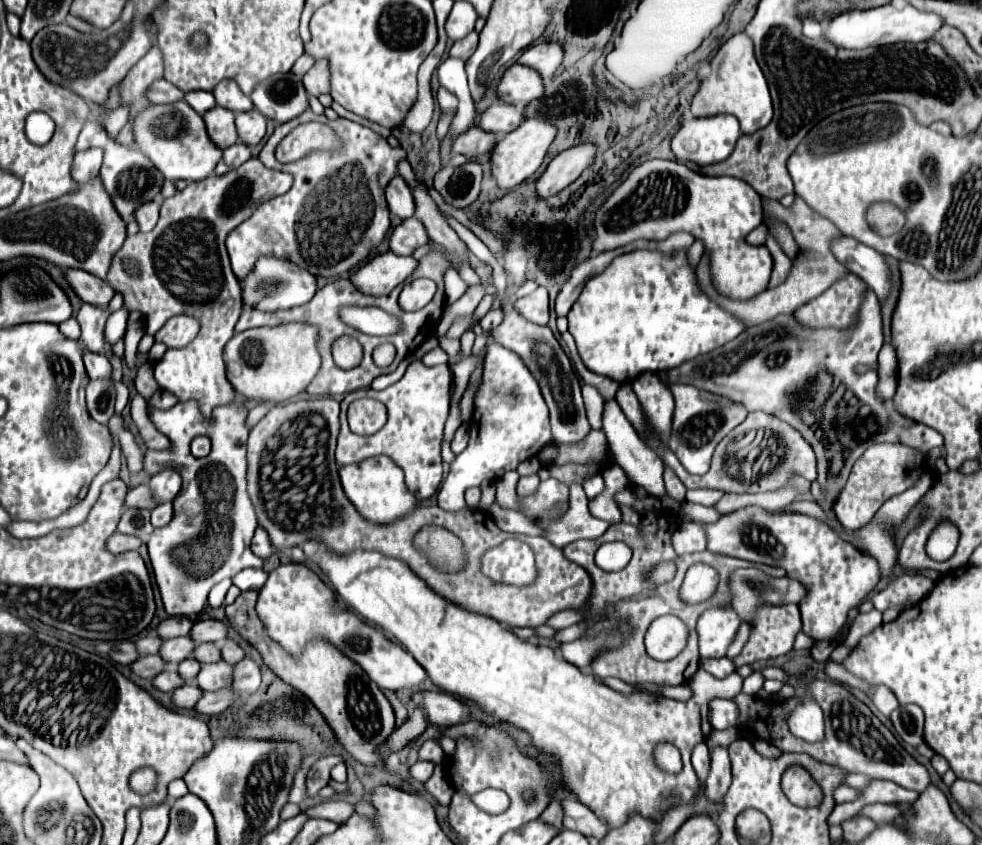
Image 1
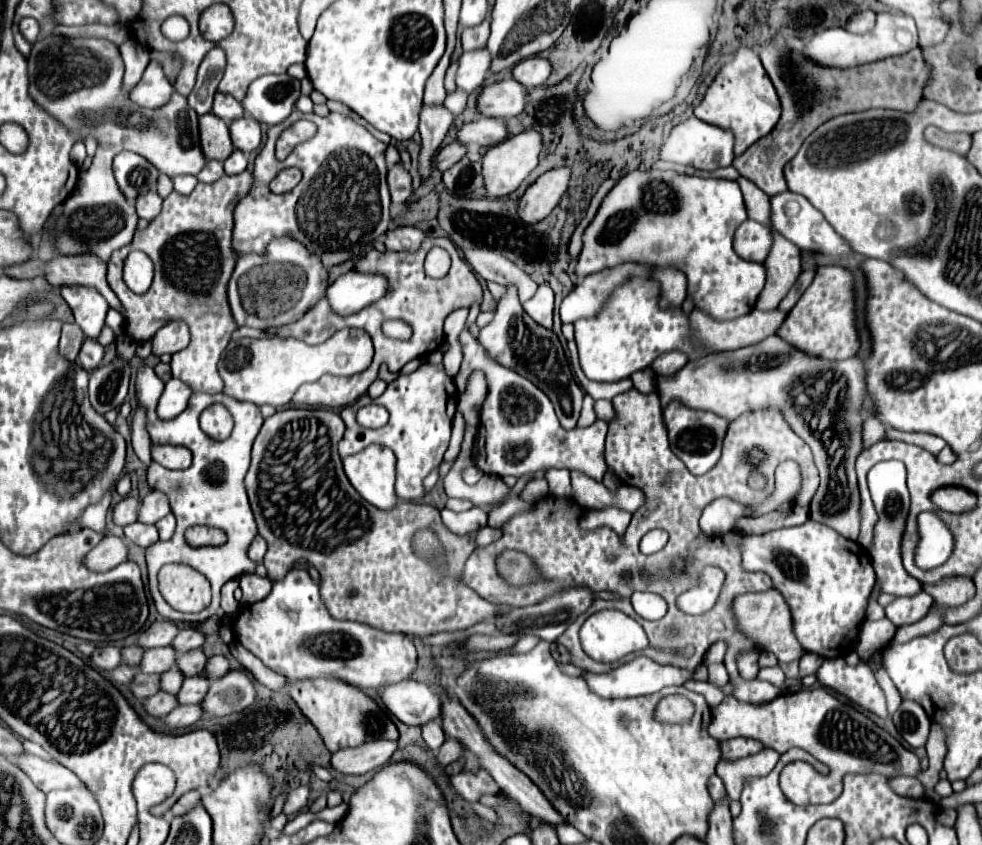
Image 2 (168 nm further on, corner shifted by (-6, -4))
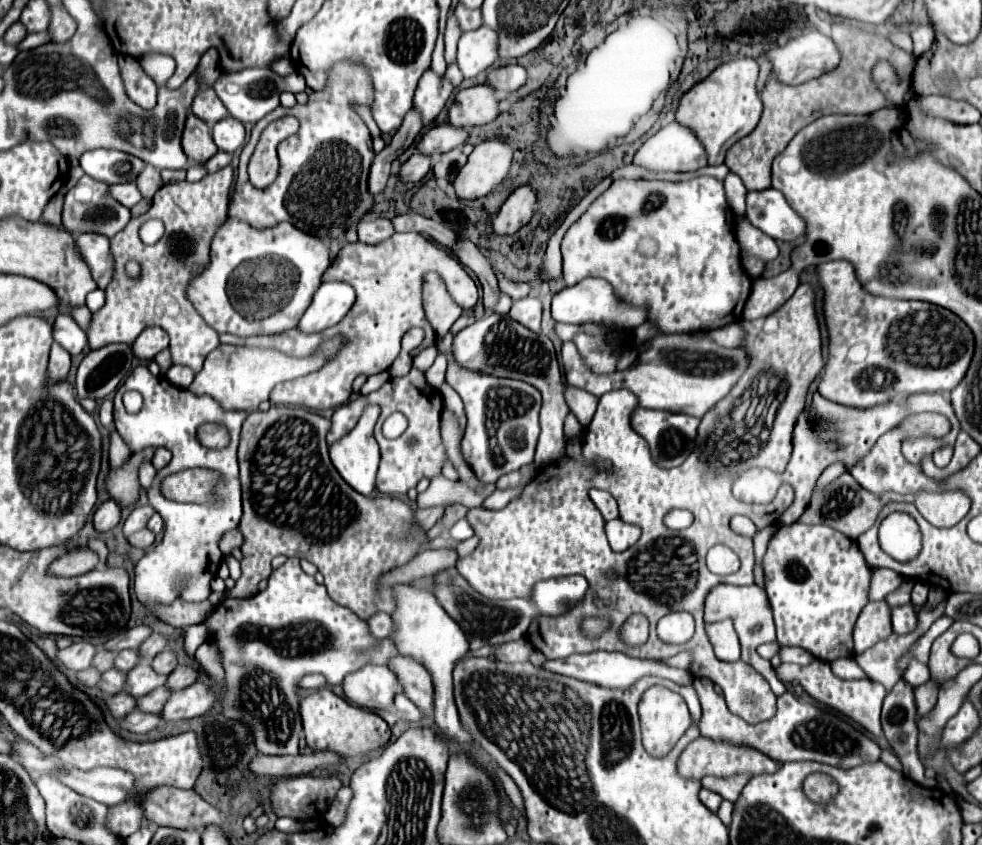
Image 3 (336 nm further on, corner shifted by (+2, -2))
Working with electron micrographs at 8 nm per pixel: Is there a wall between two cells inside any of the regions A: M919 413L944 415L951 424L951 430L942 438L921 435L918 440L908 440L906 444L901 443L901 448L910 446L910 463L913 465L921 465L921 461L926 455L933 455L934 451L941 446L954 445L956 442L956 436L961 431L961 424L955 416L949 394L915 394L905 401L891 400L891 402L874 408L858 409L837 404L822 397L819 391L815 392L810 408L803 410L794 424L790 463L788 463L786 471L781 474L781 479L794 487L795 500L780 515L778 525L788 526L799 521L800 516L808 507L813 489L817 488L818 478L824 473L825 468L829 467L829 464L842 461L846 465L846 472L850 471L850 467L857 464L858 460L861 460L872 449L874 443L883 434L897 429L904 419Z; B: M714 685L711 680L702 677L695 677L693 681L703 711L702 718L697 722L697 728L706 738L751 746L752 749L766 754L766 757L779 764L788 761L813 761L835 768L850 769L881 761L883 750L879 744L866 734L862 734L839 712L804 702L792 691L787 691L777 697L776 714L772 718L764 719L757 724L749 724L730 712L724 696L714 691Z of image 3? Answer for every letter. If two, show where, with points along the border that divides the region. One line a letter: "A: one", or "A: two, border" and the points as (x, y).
A: one
B: one

